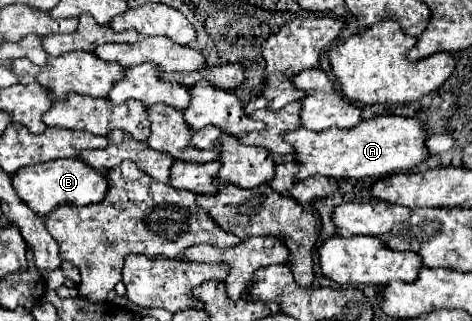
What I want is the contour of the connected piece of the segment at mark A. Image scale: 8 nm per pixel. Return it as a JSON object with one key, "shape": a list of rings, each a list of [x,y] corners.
{"shape":[[[382,115],[358,123],[350,129],[330,127],[326,131],[314,133],[310,129],[298,127],[284,135],[286,143],[294,147],[298,173],[296,181],[312,175],[324,175],[334,179],[364,179],[364,177],[386,177],[392,173],[408,171],[420,165],[428,157],[424,123],[418,119]]]}

